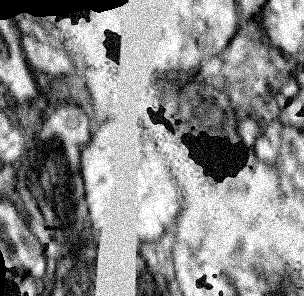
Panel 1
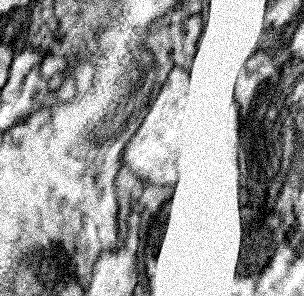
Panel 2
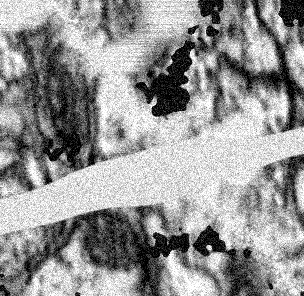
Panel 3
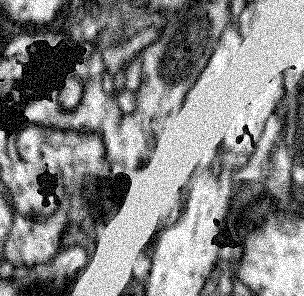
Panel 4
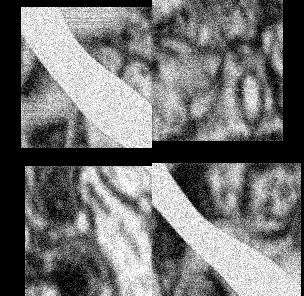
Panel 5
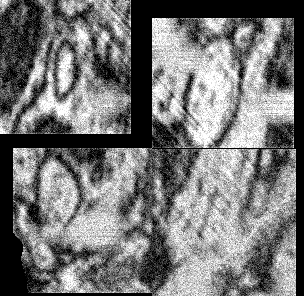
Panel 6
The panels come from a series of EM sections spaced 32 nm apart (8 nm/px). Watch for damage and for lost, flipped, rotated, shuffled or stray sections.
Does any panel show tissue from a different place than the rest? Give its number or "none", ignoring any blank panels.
none

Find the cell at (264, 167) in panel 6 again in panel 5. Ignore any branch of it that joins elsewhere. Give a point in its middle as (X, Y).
(82, 219)

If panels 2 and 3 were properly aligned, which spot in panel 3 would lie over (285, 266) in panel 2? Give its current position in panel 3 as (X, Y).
(70, 258)

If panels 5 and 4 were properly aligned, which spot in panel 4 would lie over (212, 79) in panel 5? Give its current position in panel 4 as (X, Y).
(114, 77)

